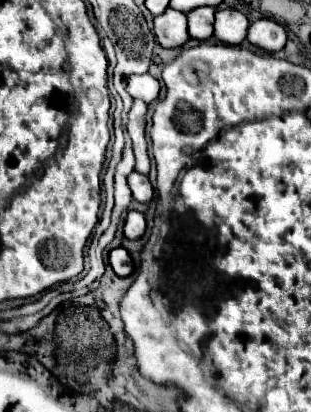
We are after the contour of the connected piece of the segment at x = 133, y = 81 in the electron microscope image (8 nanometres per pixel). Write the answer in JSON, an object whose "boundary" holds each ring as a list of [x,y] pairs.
{"boundary":[[[149,73],[131,75],[127,79],[127,93],[133,99],[143,99],[145,103],[151,103],[159,95],[159,81],[155,77],[151,77]]]}

